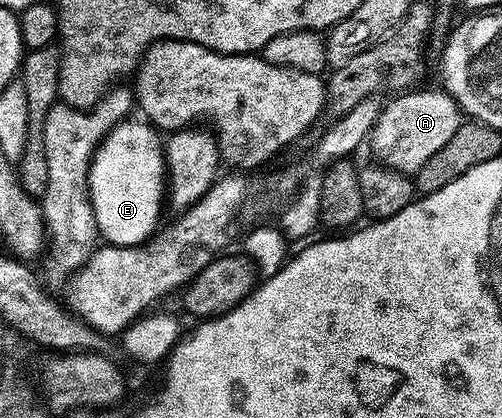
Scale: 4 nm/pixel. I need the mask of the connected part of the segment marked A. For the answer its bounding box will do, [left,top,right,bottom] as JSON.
[371,88,463,176]

